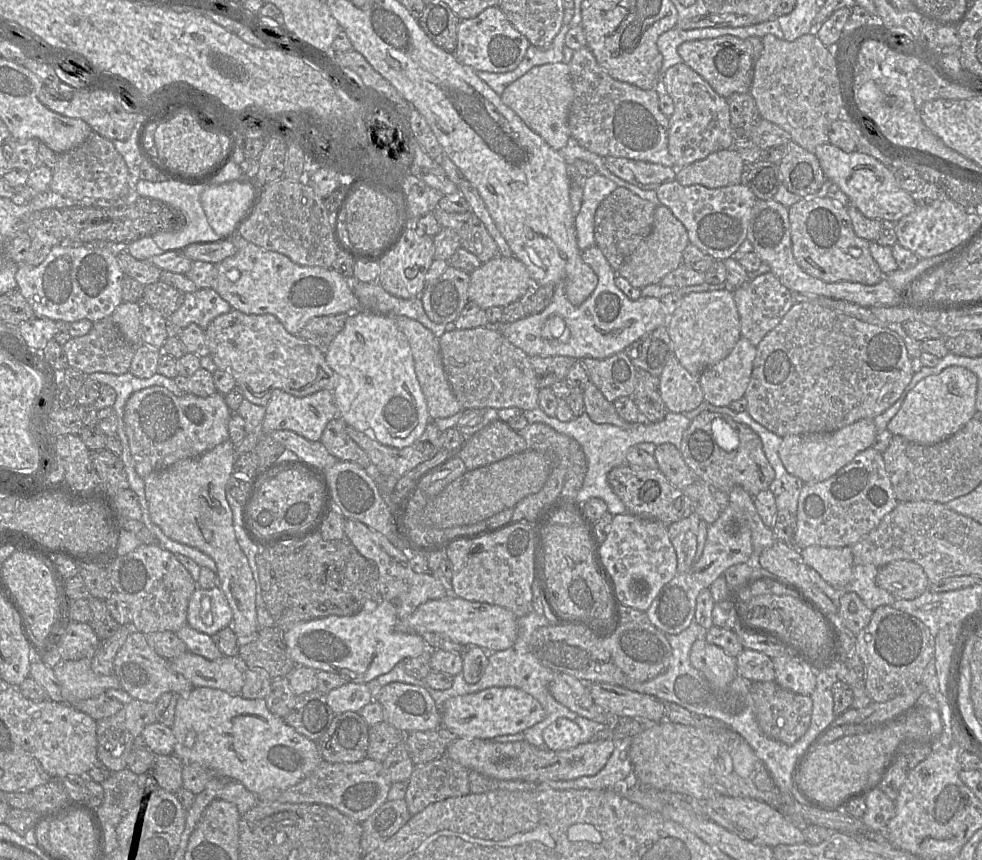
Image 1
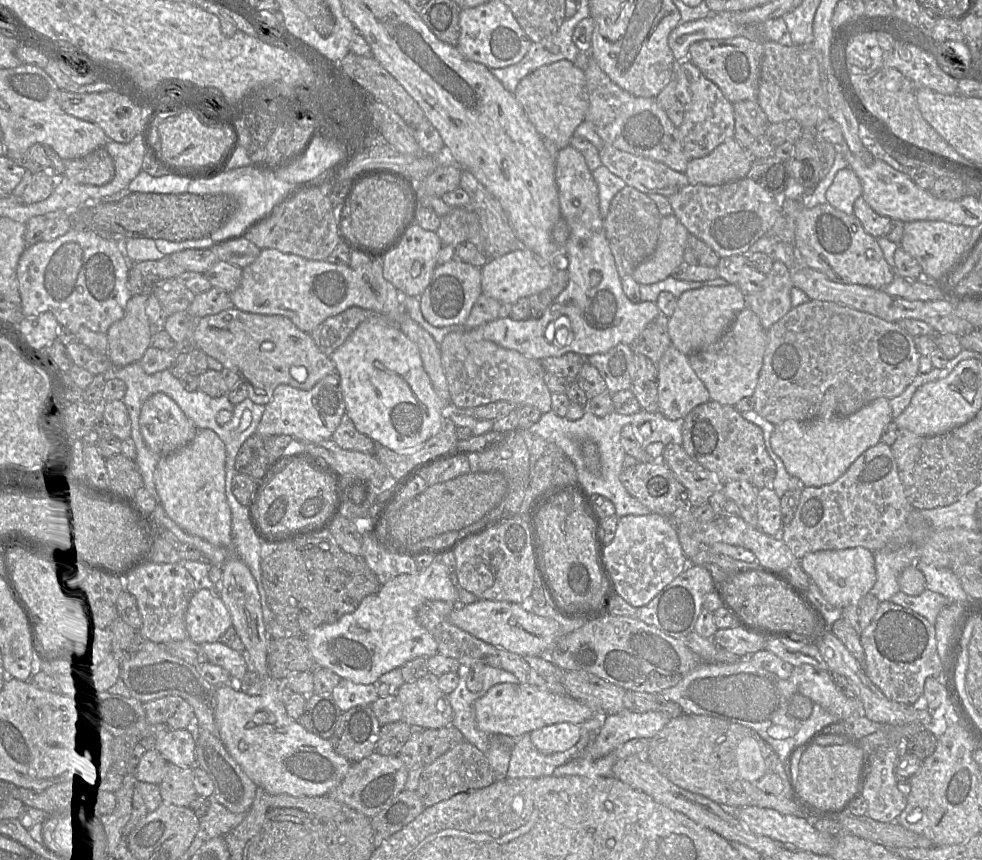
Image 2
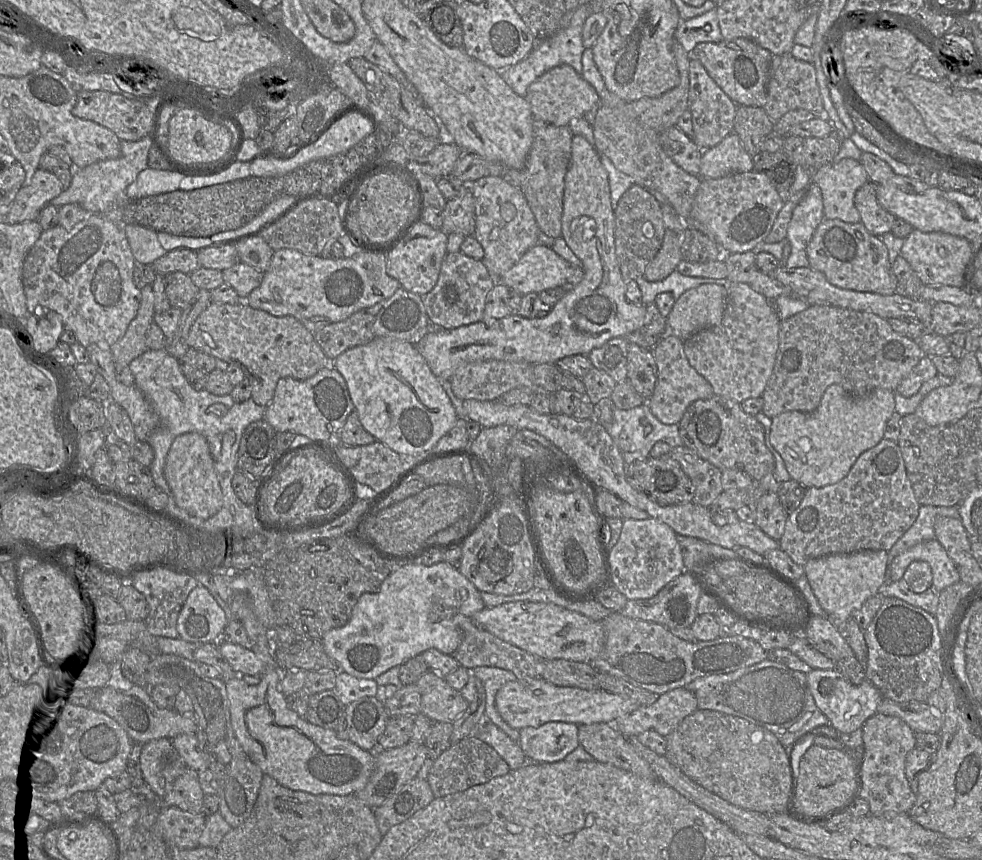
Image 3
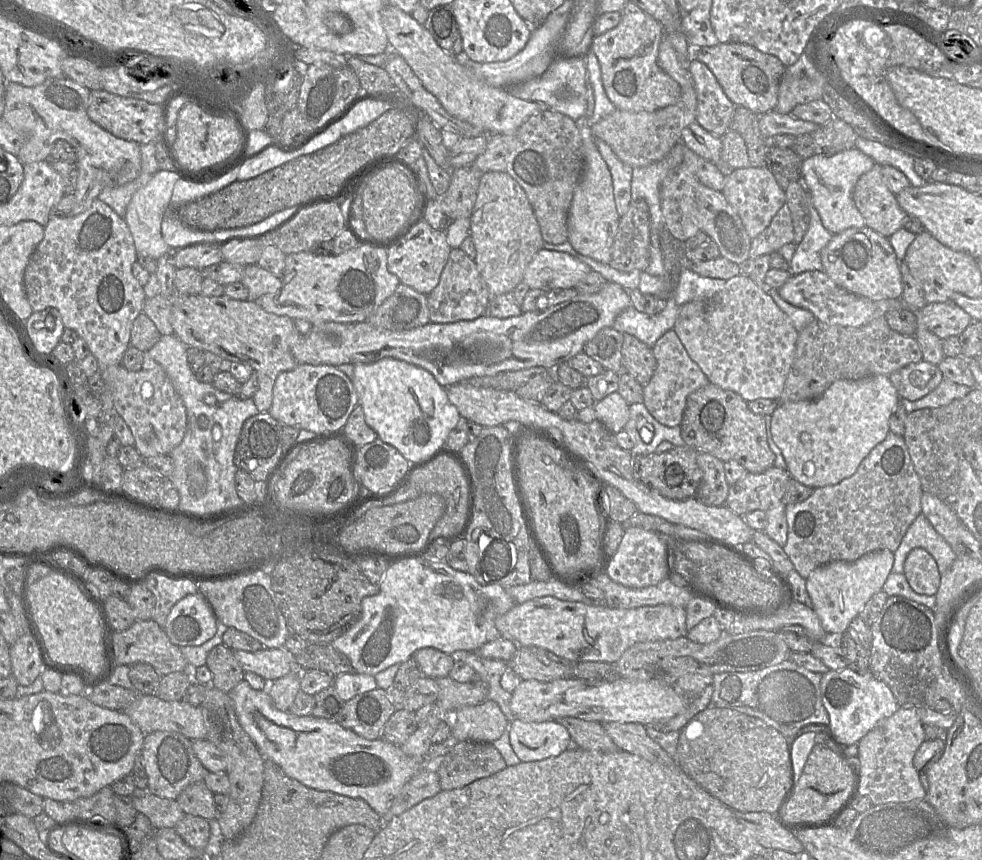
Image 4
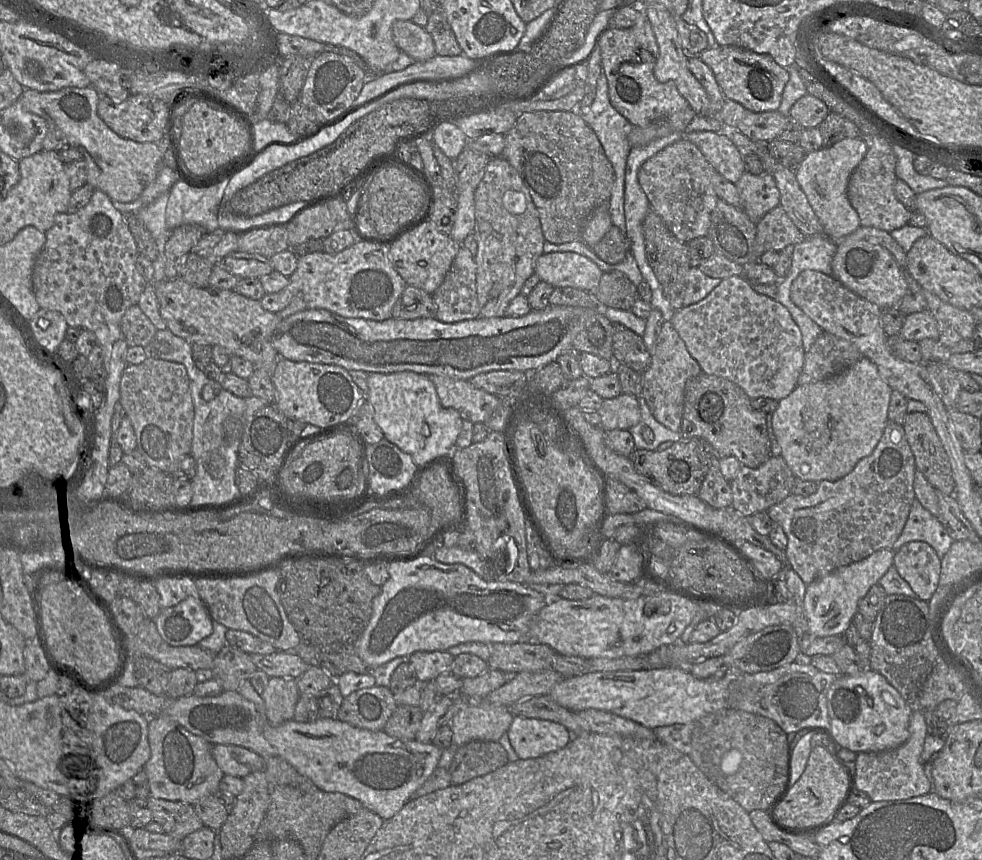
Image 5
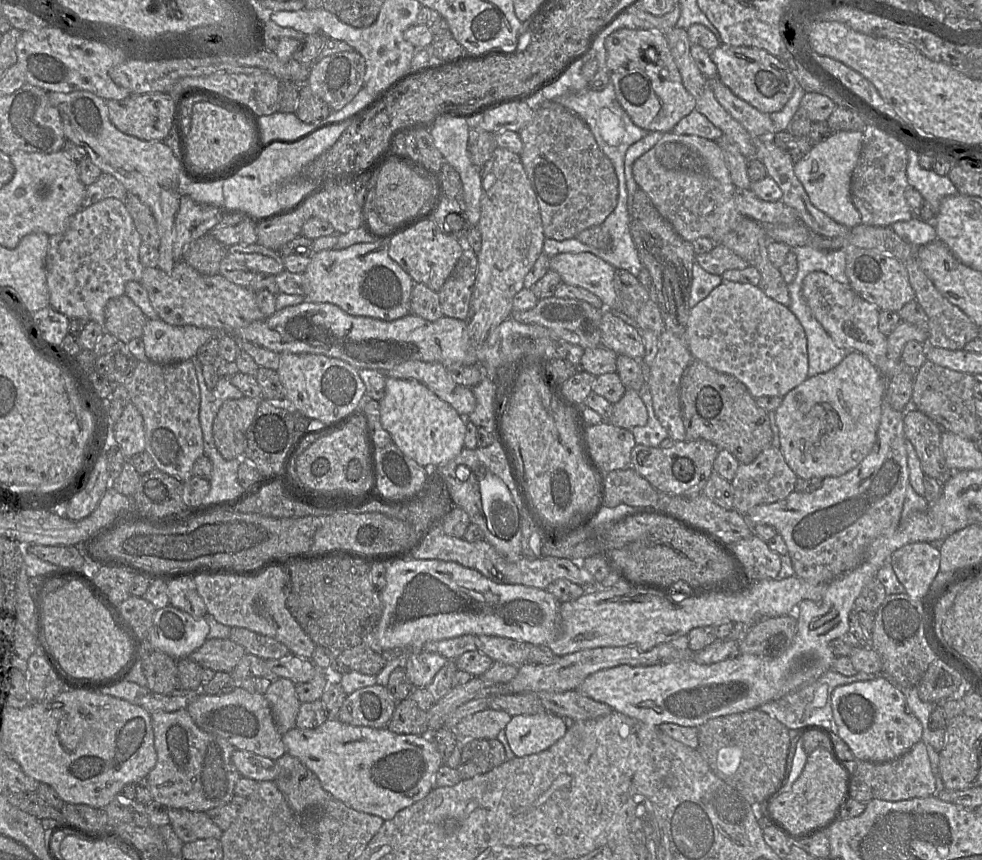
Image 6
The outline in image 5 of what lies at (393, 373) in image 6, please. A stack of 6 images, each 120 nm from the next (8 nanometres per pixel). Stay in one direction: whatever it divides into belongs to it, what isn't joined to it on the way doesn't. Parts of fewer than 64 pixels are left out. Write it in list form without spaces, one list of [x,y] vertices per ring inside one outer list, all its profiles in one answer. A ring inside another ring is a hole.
[[[428,375],[443,407],[457,410],[473,424],[488,421],[501,405],[501,398],[475,388],[469,380]]]

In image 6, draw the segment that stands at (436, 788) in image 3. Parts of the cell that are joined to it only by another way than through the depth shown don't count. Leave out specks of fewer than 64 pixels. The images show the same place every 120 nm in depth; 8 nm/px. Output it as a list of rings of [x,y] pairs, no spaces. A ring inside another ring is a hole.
[[[497,738],[476,739],[464,745],[456,769],[464,780],[487,773],[505,762],[506,751]]]

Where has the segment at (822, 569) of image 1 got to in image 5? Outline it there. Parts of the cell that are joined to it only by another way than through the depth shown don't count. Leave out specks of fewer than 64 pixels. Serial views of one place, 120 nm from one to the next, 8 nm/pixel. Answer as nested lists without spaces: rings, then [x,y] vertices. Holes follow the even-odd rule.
[[[880,549],[868,557],[835,569],[831,573],[807,584],[803,600],[803,615],[807,632],[817,637],[843,635],[858,610],[858,601],[879,582],[893,565],[892,549]]]

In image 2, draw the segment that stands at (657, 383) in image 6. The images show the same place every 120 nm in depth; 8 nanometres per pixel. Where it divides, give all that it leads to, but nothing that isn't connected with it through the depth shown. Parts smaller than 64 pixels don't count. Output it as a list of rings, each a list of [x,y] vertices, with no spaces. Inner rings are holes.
[[[671,345],[657,363],[658,411],[669,420],[685,418],[696,406],[708,402],[709,392],[689,363],[689,356]]]

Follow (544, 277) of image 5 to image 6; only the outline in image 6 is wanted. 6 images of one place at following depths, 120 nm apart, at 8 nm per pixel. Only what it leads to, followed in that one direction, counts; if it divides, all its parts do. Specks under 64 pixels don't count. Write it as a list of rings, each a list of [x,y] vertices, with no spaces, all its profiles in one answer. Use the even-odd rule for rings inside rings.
[[[589,252],[561,253],[550,258],[549,266],[550,270],[560,275],[563,283],[584,288],[600,298],[606,309],[615,309],[614,275],[616,268],[608,262]]]

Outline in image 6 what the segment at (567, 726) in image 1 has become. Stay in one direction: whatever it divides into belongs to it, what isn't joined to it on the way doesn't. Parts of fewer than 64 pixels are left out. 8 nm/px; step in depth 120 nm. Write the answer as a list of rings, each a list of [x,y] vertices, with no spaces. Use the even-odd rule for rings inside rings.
[[[550,712],[513,716],[505,728],[507,740],[516,757],[542,752],[567,732],[564,719]]]

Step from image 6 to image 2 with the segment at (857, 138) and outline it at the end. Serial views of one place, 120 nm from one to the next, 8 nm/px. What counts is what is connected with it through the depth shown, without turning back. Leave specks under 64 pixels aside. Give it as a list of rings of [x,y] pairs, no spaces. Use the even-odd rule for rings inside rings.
[[[846,167],[837,172],[826,192],[827,202],[847,215],[854,215],[853,205],[862,196],[862,184],[856,173]]]

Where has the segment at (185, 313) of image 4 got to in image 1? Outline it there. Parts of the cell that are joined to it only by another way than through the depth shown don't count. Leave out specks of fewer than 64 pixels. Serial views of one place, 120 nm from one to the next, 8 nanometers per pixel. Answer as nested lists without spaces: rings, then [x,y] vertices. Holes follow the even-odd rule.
[[[231,310],[214,318],[204,330],[209,356],[218,369],[229,373],[251,403],[266,407],[273,390],[280,389],[296,397],[305,397],[320,390],[334,391],[338,376],[327,364],[325,354],[297,335],[288,333],[279,320],[271,314],[244,314]]]

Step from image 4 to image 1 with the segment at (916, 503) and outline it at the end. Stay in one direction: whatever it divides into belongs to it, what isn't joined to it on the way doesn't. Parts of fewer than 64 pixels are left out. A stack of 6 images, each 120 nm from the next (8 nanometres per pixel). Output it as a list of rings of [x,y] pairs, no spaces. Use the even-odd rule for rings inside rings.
[[[870,447],[858,453],[850,463],[827,480],[803,484],[795,514],[796,529],[792,545],[799,550],[814,545],[823,547],[851,547],[874,529],[897,504],[898,501],[894,496],[882,453]]]

